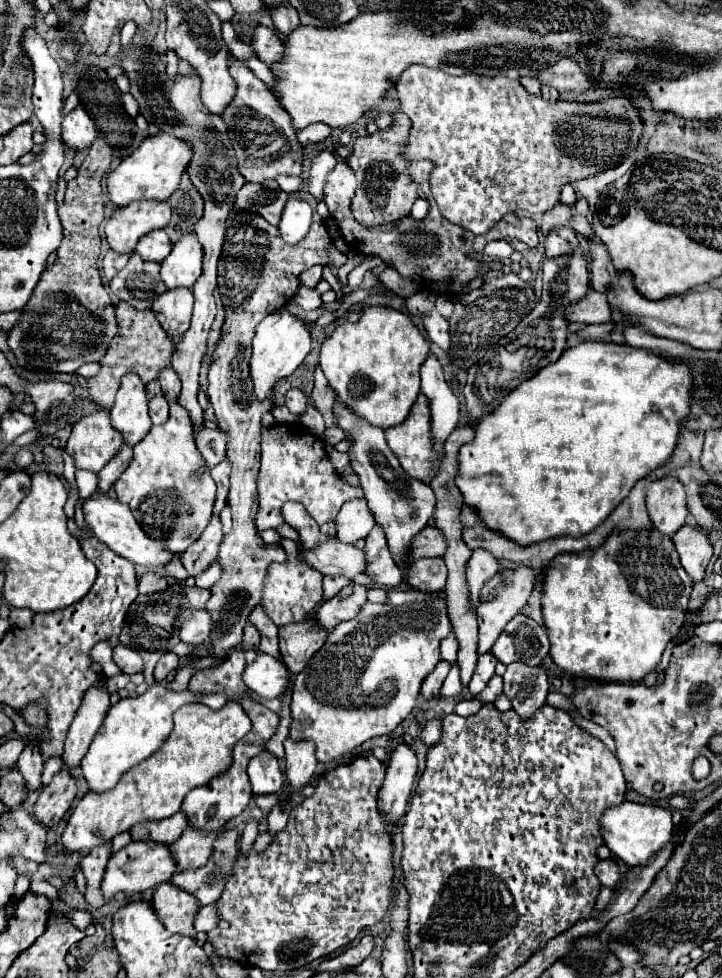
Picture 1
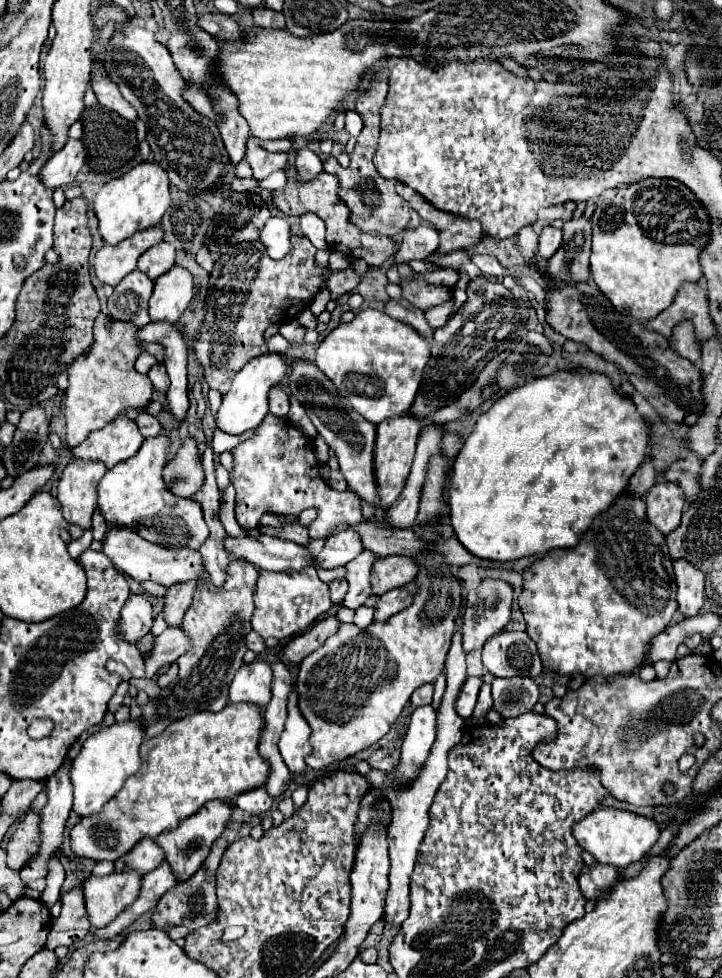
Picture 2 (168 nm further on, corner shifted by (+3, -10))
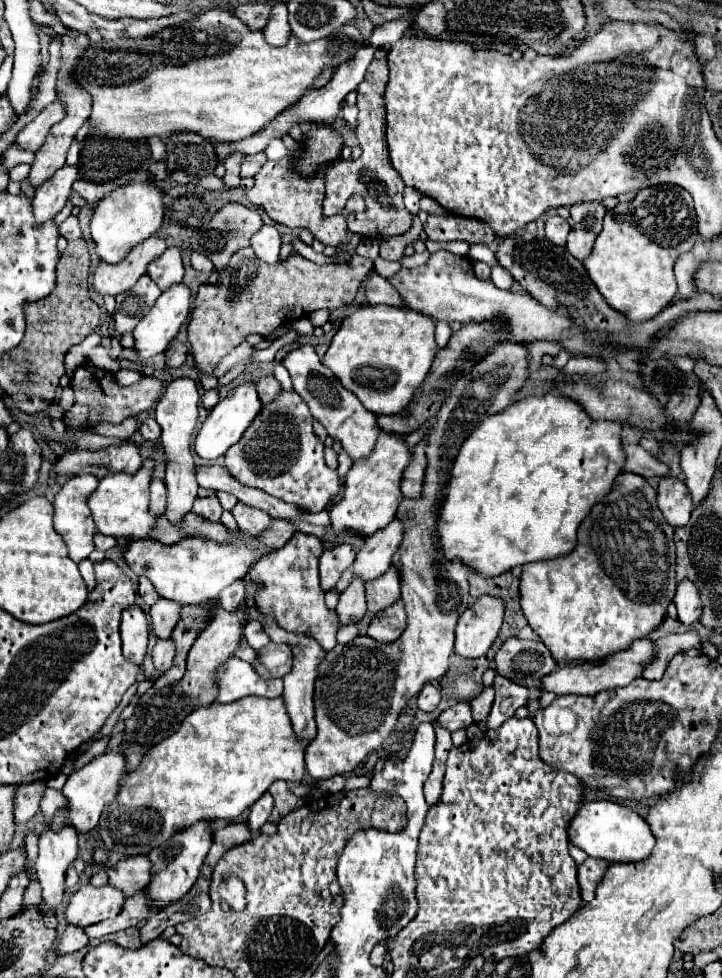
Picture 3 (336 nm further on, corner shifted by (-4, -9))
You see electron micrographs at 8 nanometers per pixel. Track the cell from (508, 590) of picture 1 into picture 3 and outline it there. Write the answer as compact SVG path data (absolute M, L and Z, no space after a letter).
M478 598L460 618L456 626L454 652L462 658L484 656L498 636L502 626L502 600Z

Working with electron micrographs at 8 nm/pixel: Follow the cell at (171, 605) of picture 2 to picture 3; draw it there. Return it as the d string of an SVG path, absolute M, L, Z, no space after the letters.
M160 598L154 606L150 606L150 620L152 620L152 634L156 638L170 638L170 630L176 626L178 622L178 610L182 606L178 606L176 602L166 602L164 598Z

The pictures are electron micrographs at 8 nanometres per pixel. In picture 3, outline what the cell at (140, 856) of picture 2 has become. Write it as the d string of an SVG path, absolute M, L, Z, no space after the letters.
M128 856L118 860L108 872L108 884L120 888L126 898L144 890L150 882L150 860L146 856Z

